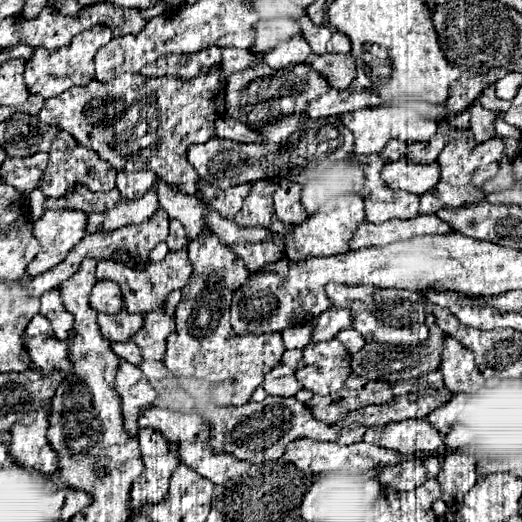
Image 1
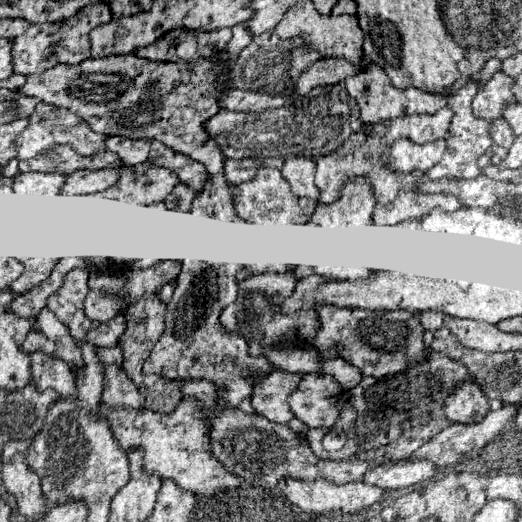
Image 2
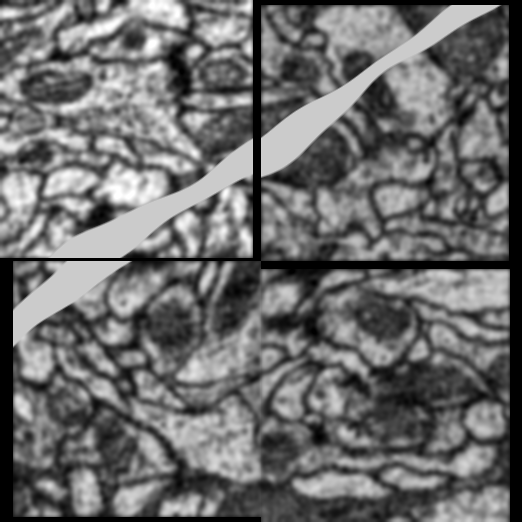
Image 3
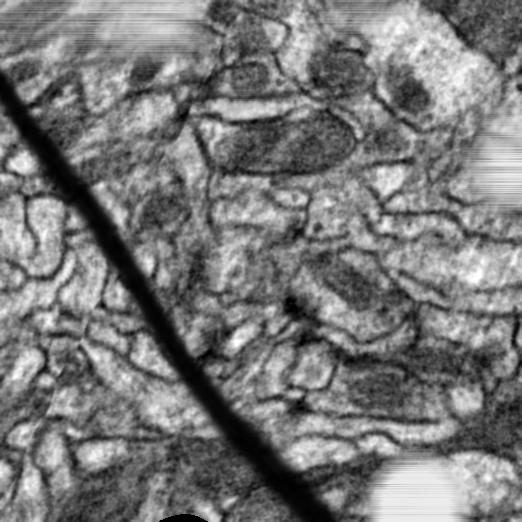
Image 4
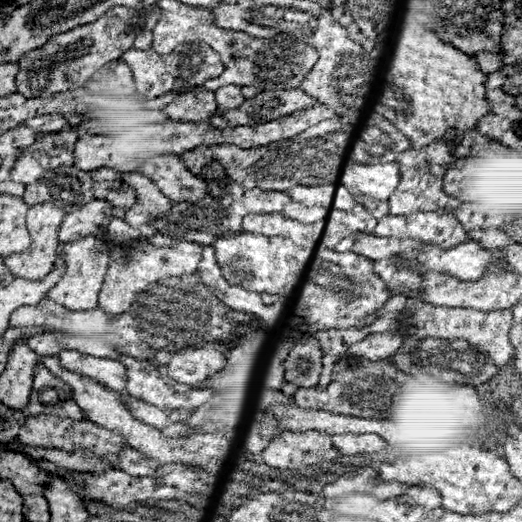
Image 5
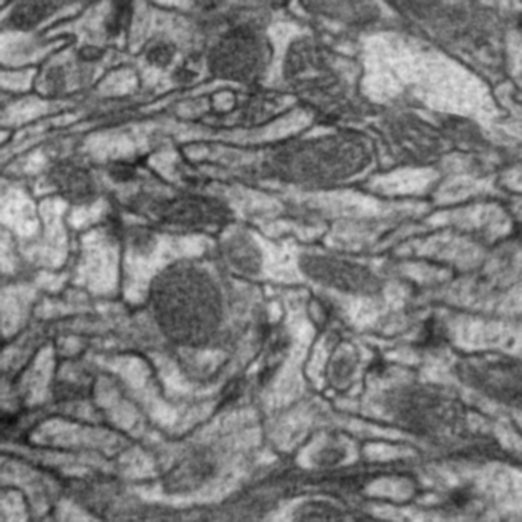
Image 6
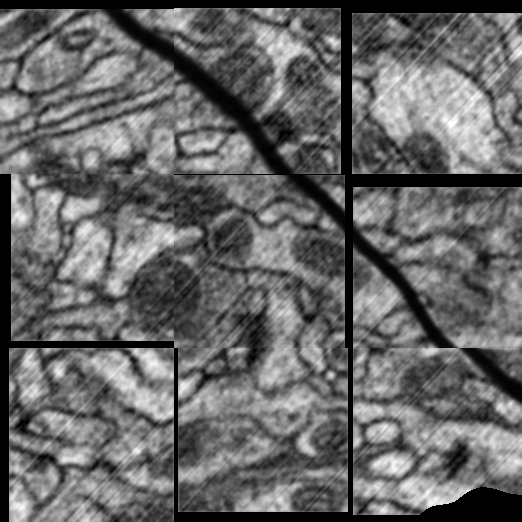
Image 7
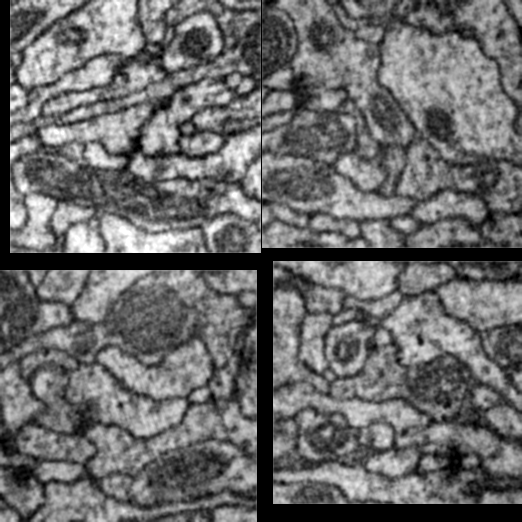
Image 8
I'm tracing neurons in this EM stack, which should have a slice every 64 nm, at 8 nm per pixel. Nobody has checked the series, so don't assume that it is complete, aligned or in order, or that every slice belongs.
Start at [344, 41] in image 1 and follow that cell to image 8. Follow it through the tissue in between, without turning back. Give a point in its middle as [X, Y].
[374, 34]

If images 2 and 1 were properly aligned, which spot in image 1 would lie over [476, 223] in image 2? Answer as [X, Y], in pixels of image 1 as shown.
[475, 248]

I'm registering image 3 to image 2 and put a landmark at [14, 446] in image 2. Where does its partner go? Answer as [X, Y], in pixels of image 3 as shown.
[63, 443]

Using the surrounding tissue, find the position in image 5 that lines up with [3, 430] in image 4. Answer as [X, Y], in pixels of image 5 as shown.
[15, 427]

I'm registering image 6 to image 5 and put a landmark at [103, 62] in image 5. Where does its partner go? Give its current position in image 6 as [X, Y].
[112, 66]

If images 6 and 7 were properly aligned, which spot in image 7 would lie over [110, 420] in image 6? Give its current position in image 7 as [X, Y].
[99, 409]

